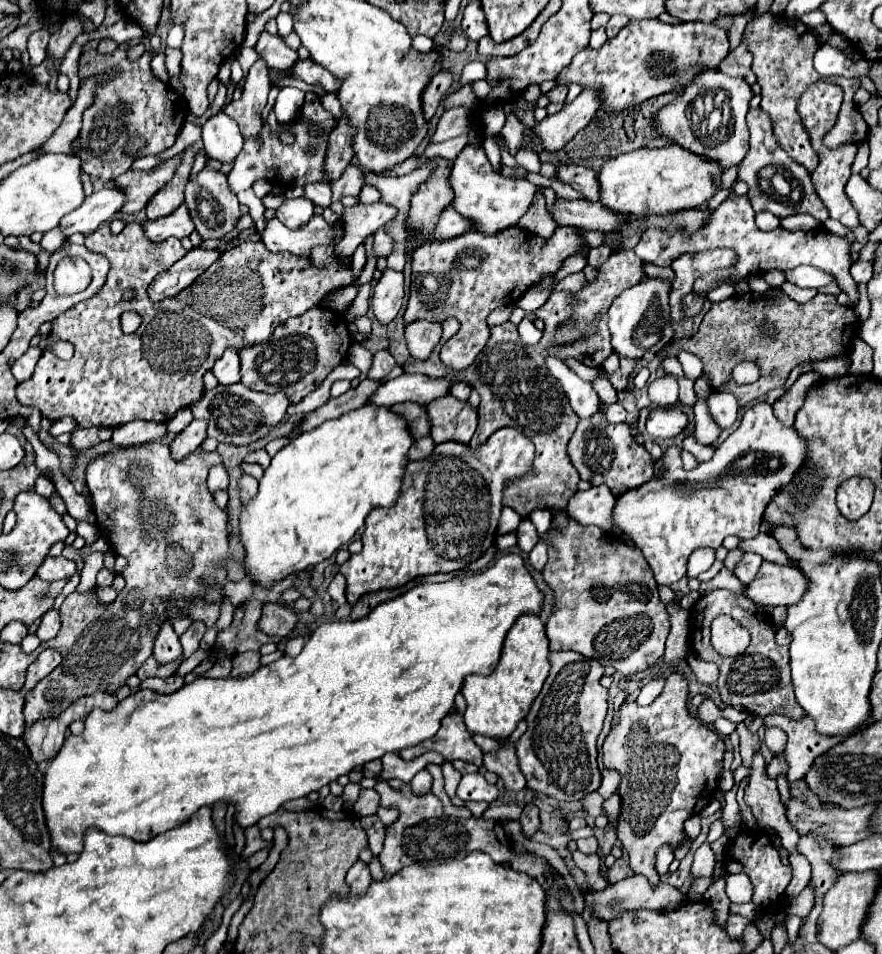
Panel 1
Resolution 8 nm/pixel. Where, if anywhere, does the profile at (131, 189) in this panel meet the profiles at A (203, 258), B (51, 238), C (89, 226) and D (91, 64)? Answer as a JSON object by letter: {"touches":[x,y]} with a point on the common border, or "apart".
{"A":"apart","B":"apart","C":{"touches":[124,193]},"D":{"touches":[120,174]}}

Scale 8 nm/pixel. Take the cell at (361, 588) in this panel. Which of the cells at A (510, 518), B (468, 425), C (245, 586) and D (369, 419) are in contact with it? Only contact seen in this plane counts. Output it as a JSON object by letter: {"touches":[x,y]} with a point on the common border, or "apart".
{"A":{"touches":[498,520]},"B":{"touches":[453,441]},"C":"apart","D":{"touches":[397,501]}}

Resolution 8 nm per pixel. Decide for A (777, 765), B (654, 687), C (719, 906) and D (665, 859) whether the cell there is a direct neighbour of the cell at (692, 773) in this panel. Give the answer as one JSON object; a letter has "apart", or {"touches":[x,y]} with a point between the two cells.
{"A":"apart","B":{"touches":[654,698]},"C":"apart","D":{"touches":[656,854]}}

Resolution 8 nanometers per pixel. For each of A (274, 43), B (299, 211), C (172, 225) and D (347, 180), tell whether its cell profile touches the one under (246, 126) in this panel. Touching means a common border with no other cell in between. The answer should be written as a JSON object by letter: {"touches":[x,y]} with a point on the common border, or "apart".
{"A":{"touches":[265,62]},"B":"apart","C":"apart","D":"apart"}

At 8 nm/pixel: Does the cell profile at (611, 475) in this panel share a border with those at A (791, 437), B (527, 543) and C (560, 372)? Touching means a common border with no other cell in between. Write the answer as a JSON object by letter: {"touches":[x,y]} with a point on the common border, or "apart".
{"A":{"touches":[637,485]},"B":"apart","C":{"touches":[591,413]}}

